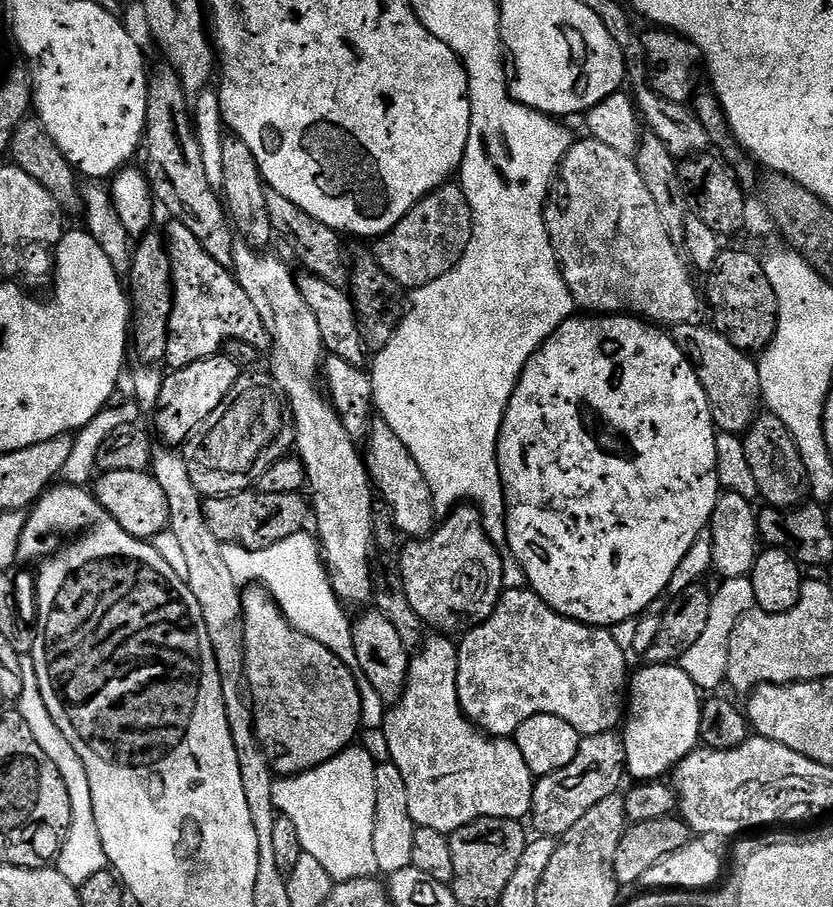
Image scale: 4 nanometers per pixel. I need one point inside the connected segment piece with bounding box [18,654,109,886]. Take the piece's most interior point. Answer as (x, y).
(81, 856)

